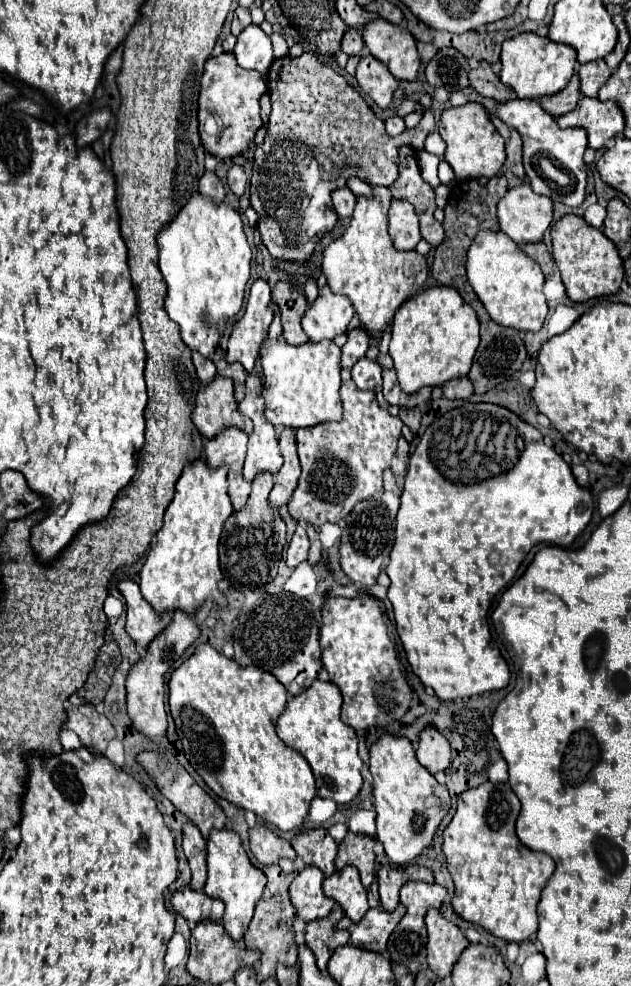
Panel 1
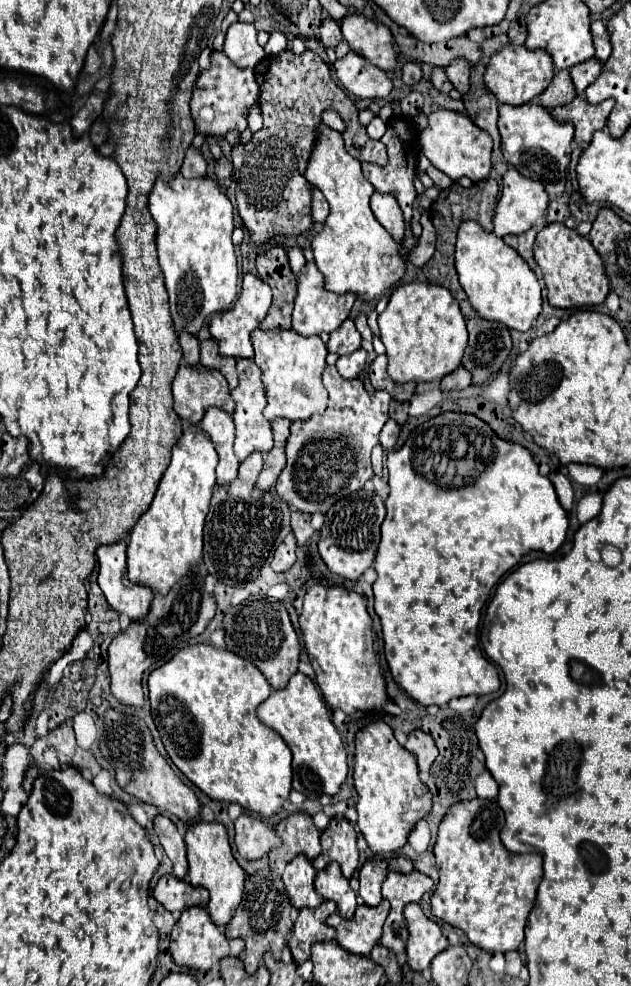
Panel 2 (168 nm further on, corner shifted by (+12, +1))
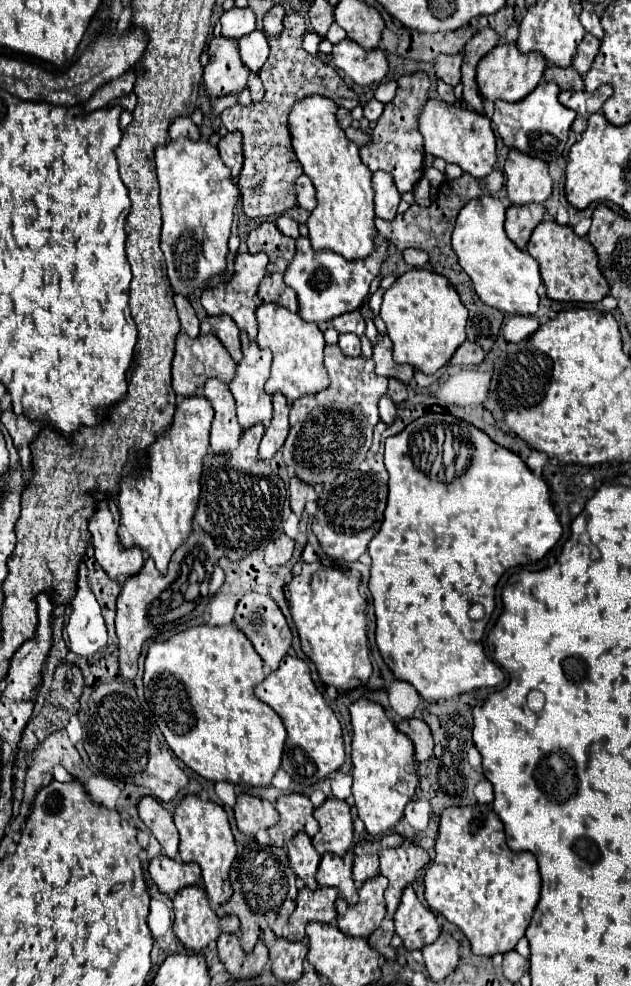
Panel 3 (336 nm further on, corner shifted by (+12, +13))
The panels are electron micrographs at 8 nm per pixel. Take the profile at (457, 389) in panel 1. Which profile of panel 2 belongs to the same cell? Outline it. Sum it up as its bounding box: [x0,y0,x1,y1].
[440,367,470,393]

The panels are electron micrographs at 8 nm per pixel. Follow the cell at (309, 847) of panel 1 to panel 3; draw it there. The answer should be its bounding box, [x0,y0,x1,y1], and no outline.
[268,795,318,847]

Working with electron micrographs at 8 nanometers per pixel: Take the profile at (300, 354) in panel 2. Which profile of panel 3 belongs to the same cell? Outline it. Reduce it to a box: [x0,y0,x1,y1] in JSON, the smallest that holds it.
[256,303,330,403]

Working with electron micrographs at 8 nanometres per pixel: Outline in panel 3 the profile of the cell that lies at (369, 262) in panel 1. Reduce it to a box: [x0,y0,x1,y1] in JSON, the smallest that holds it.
[288,95,374,259]

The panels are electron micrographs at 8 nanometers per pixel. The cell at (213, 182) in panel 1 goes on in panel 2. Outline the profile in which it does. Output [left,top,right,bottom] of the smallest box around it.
[182,149,206,179]

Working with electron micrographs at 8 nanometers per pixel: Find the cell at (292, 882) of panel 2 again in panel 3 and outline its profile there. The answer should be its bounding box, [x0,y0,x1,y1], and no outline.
[286,833,320,889]

